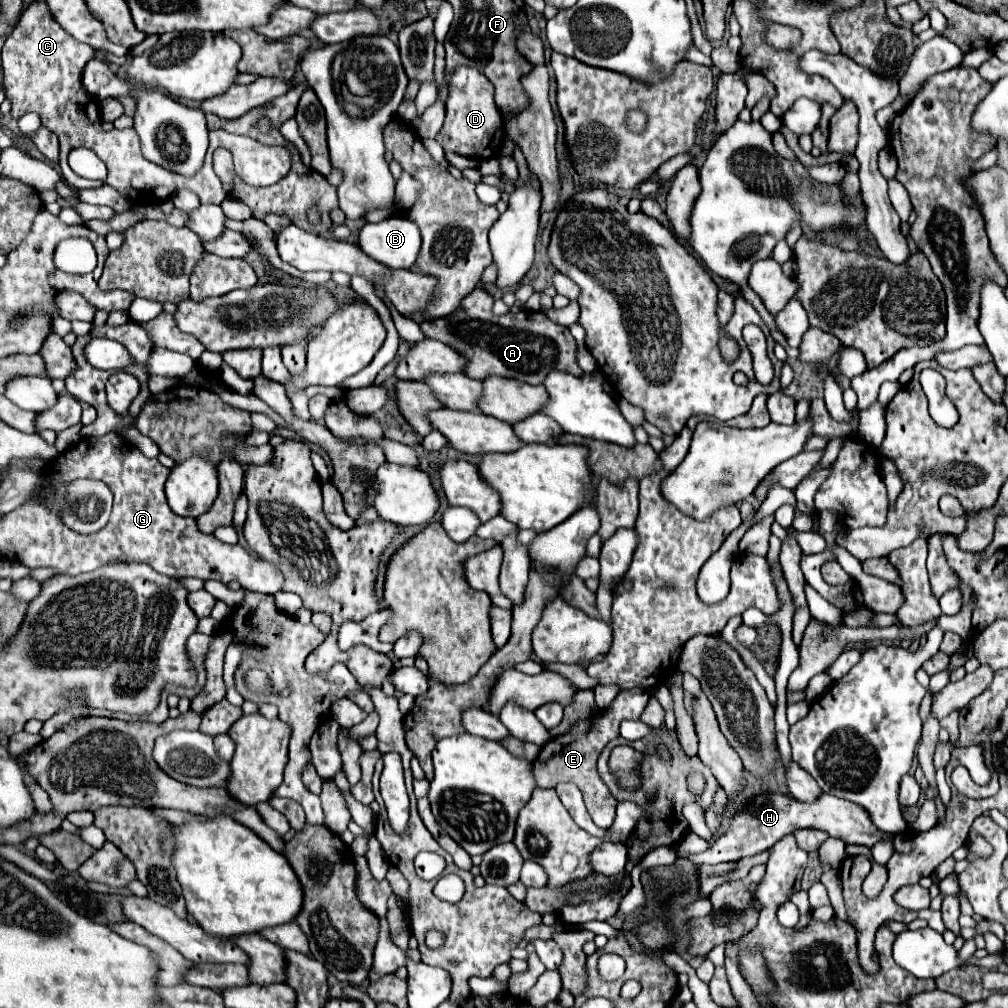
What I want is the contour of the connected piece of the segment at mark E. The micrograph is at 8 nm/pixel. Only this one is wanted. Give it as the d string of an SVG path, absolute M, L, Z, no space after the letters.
M634 688L634 690L622 690L612 704L596 714L596 718L592 720L584 720L578 722L568 734L564 736L556 736L552 738L538 754L538 758L534 760L534 778L536 784L540 788L556 788L556 784L560 782L572 782L580 788L580 792L584 794L584 802L588 806L588 812L594 820L596 826L600 828L610 828L616 816L616 798L610 794L610 790L606 788L606 784L600 780L598 770L596 770L596 760L602 752L602 748L614 740L618 736L618 726L622 720L638 720L642 710L646 708L650 700L650 690L646 688Z

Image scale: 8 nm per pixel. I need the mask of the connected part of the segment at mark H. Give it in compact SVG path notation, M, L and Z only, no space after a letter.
M772 794L772 796L756 796L750 804L746 812L740 812L736 818L732 818L730 828L714 842L710 844L710 848L698 856L692 856L690 860L696 864L720 864L720 862L736 862L744 856L754 856L758 852L770 850L772 844L776 844L782 836L796 832L798 828L816 828L816 830L824 830L834 838L840 838L844 844L860 844L860 846L868 846L872 848L878 842L888 842L894 836L890 836L888 832L878 832L878 828L874 828L874 824L870 824L870 814L854 802L830 796L830 794L822 794L818 798L818 802L814 804L804 804L798 802L792 796L784 796L784 794Z

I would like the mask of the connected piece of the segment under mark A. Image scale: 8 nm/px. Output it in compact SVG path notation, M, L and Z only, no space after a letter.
M474 290L462 300L460 310L448 318L438 318L434 322L424 322L420 328L426 338L440 340L454 348L468 360L466 376L474 380L486 380L490 376L516 378L526 384L542 384L542 380L552 372L568 372L582 376L584 372L576 364L576 340L566 326L554 324L542 312L522 310L518 314L494 316L492 296L486 290Z

